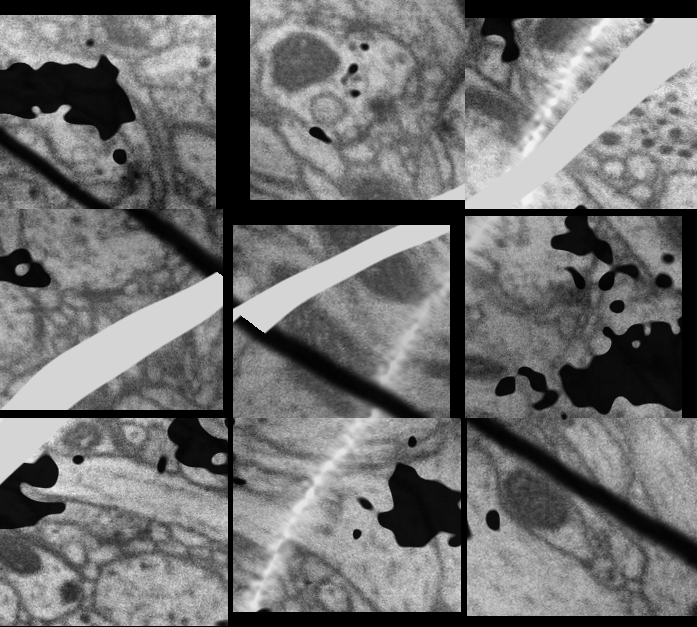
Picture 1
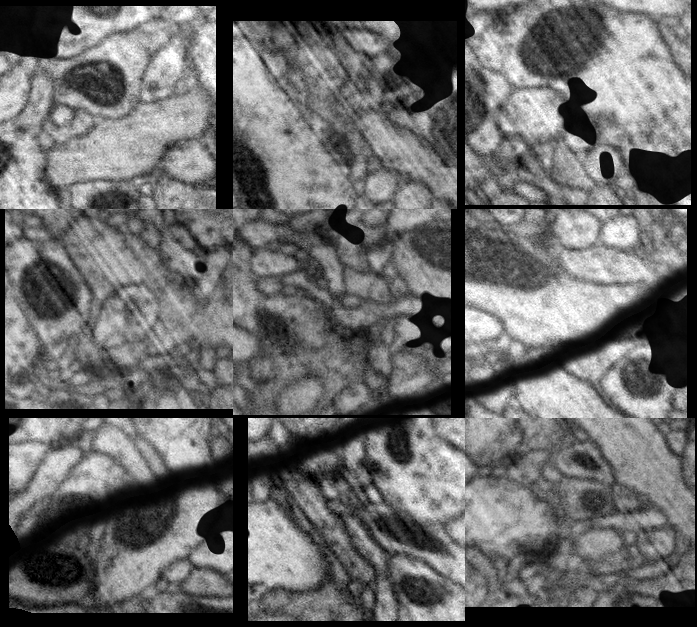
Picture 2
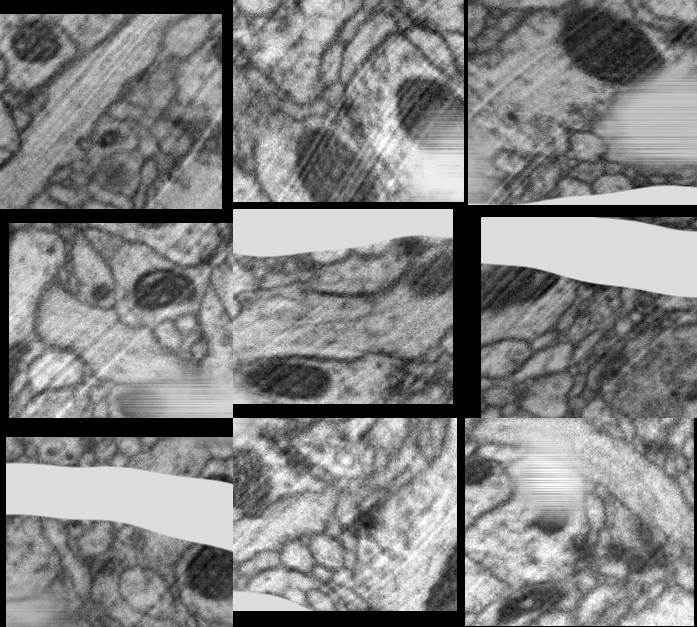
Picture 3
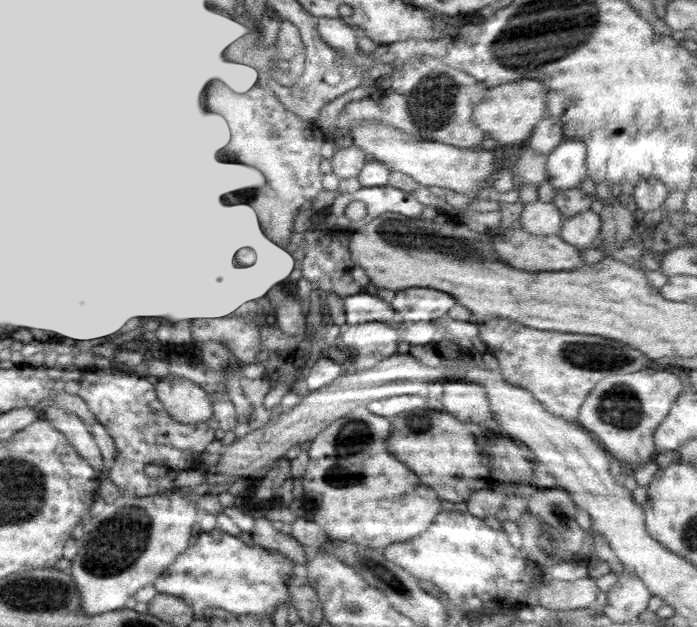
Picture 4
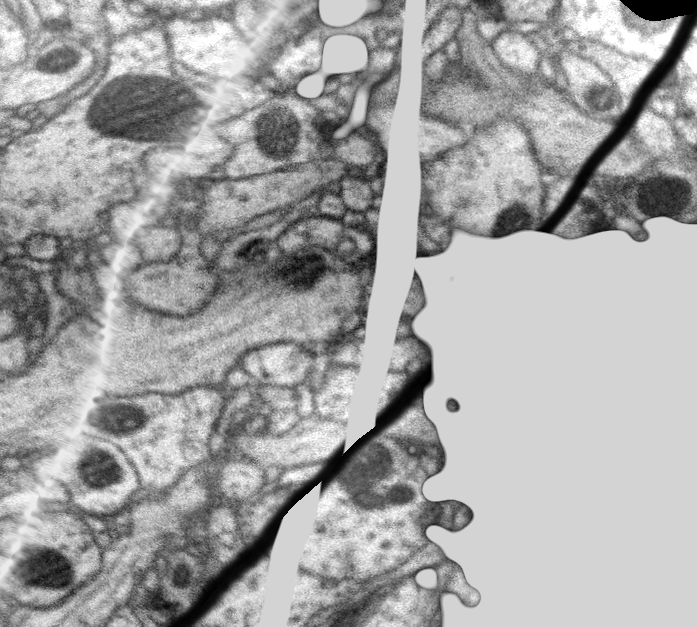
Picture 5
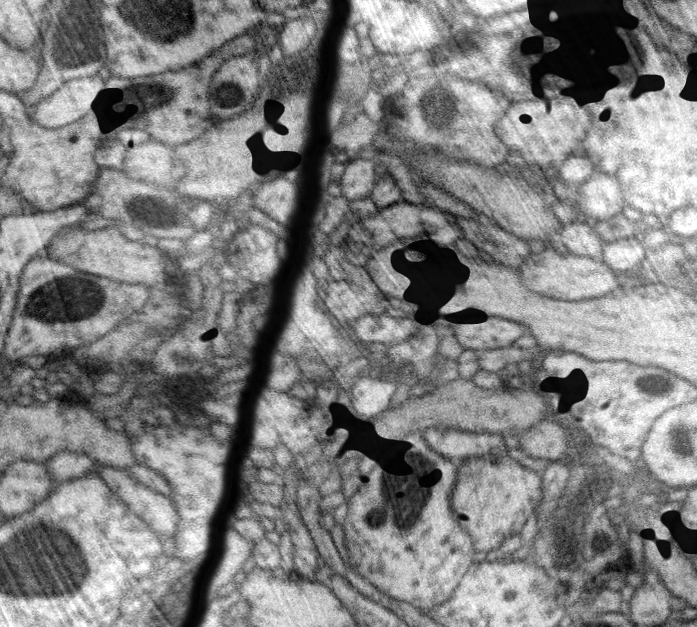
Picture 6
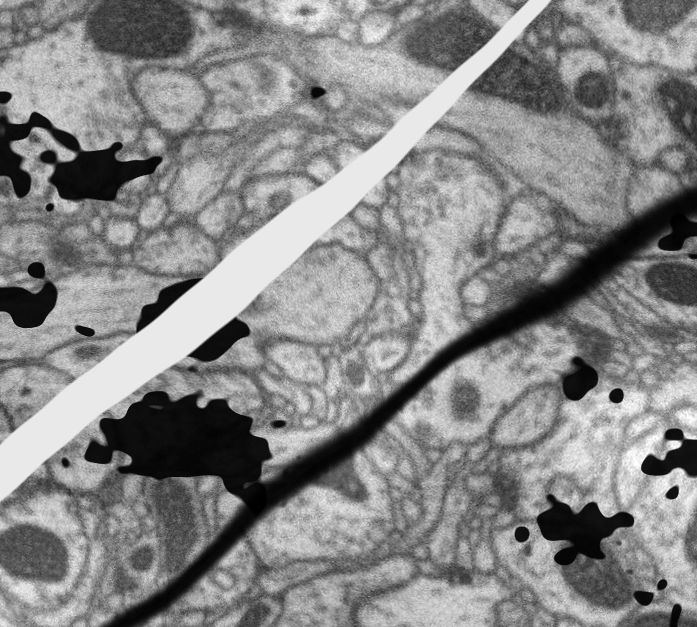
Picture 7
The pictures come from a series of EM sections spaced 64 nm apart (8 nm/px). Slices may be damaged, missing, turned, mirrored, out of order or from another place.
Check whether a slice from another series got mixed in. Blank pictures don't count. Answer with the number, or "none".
1

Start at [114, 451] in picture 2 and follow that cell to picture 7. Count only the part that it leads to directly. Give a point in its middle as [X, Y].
[635, 464]

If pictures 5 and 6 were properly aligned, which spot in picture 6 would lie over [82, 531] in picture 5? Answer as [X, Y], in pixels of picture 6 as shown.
[692, 504]

